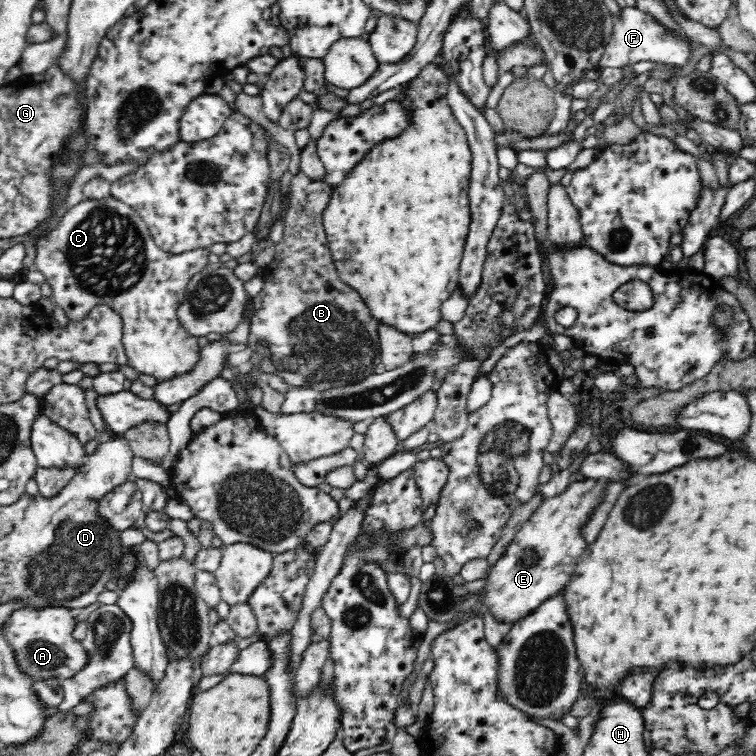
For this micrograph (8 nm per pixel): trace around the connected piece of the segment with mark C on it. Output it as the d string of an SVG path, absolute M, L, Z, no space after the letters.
M110 193L104 198L84 197L76 206L72 206L51 238L46 243L39 243L34 269L46 276L48 286L52 288L51 300L72 324L82 324L99 307L114 311L121 324L121 345L127 365L139 374L150 374L162 382L177 377L196 362L200 348L198 339L184 328L179 311L186 303L186 290L192 276L210 264L209 254L204 248L178 254L162 251L142 213Z

